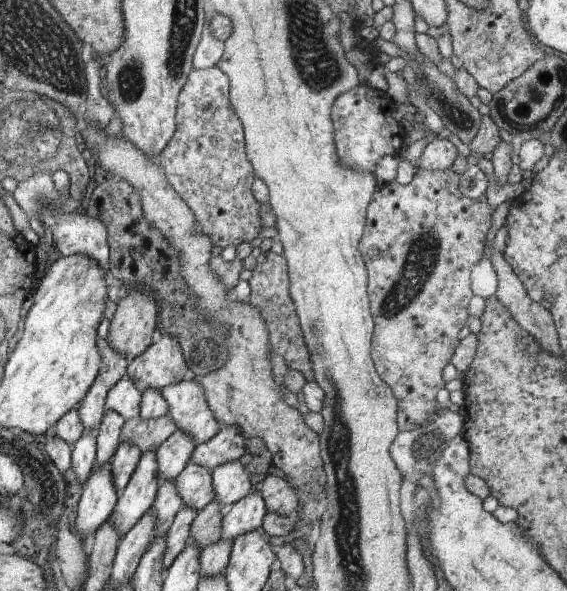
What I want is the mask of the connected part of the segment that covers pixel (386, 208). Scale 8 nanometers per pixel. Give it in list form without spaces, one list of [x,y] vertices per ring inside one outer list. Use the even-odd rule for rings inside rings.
[[[452,169],[446,171],[426,171],[417,170],[412,181],[407,185],[398,182],[391,182],[380,185],[376,189],[373,196],[373,202],[369,207],[369,219],[366,221],[367,233],[362,235],[361,252],[366,253],[366,263],[370,264],[370,291],[374,291],[373,295],[373,315],[378,315],[378,331],[374,331],[374,363],[378,363],[378,371],[382,371],[382,379],[386,379],[386,385],[394,387],[394,391],[398,391],[398,411],[402,419],[398,419],[402,431],[415,430],[424,426],[427,418],[432,416],[436,409],[436,393],[440,391],[440,387],[444,387],[444,379],[442,379],[442,371],[444,367],[453,361],[454,349],[461,343],[460,331],[462,327],[467,325],[468,319],[468,301],[472,297],[470,291],[470,274],[472,268],[482,259],[482,249],[484,249],[484,241],[486,241],[486,233],[490,227],[490,215],[492,215],[492,207],[487,202],[474,200],[462,195],[458,191],[458,175]]]

